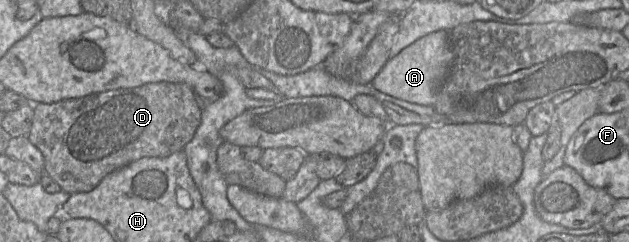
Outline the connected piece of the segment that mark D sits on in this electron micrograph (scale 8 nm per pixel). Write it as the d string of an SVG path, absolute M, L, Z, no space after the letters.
M157 82L129 89L114 89L82 98L56 103L36 103L30 142L44 157L44 174L70 194L93 190L104 177L145 157L168 157L184 149L201 122L200 109L193 90L185 83Z

